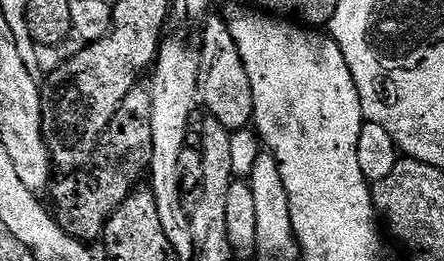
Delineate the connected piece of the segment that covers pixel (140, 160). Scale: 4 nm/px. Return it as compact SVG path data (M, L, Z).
M139 85L132 88L128 97L120 105L120 109L114 114L114 120L110 123L110 130L106 132L97 152L96 164L98 168L94 171L94 187L78 187L77 178L70 177L66 187L62 187L55 197L54 203L58 206L56 218L59 225L68 232L73 239L81 240L83 243L90 245L101 240L102 230L106 228L106 223L118 210L118 206L131 195L143 182L144 176L149 172L150 162L152 161L152 101L150 92L145 86Z

